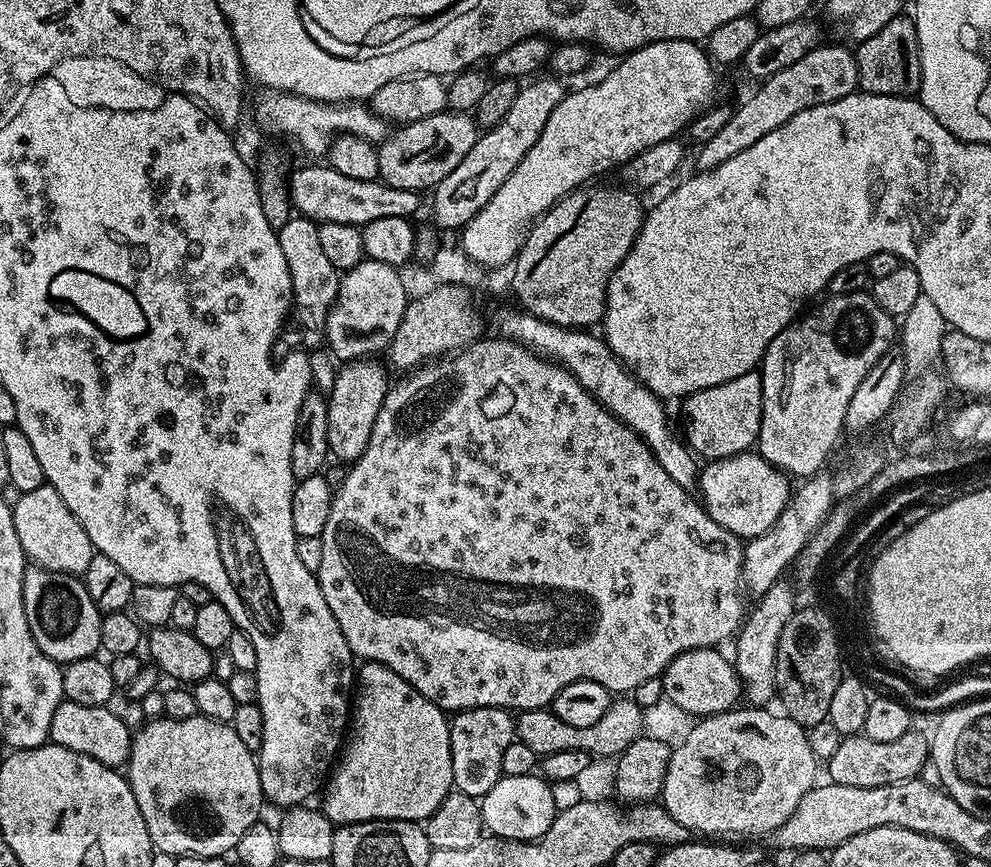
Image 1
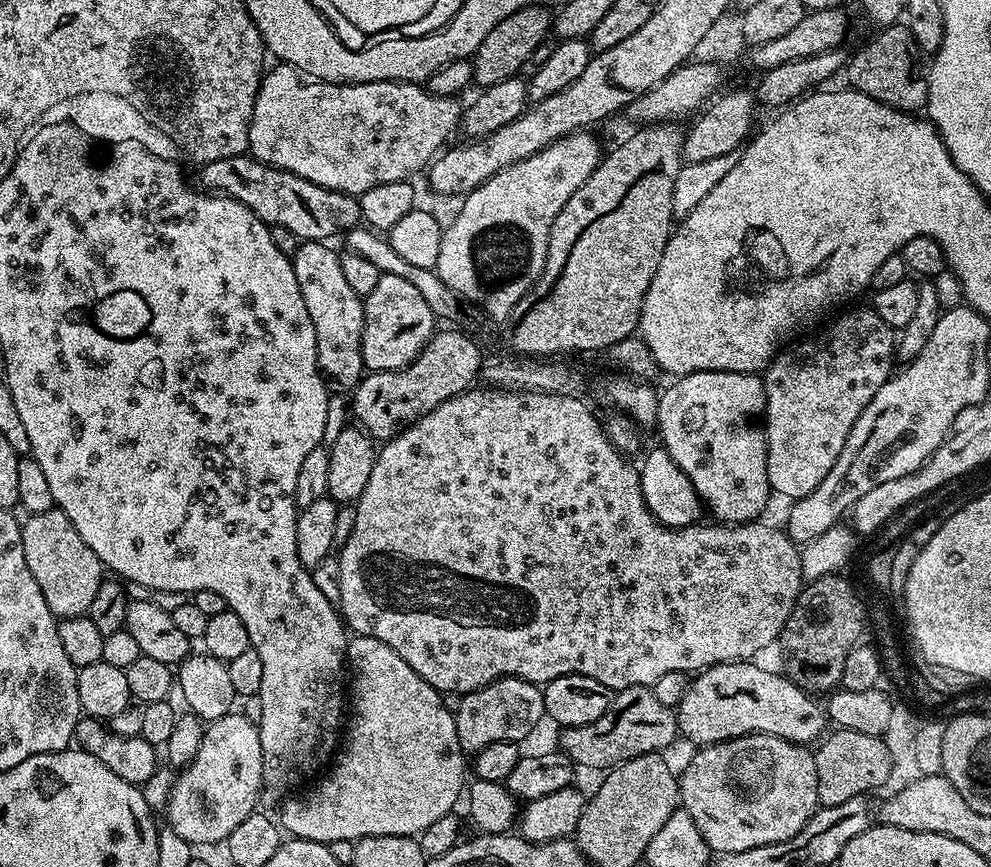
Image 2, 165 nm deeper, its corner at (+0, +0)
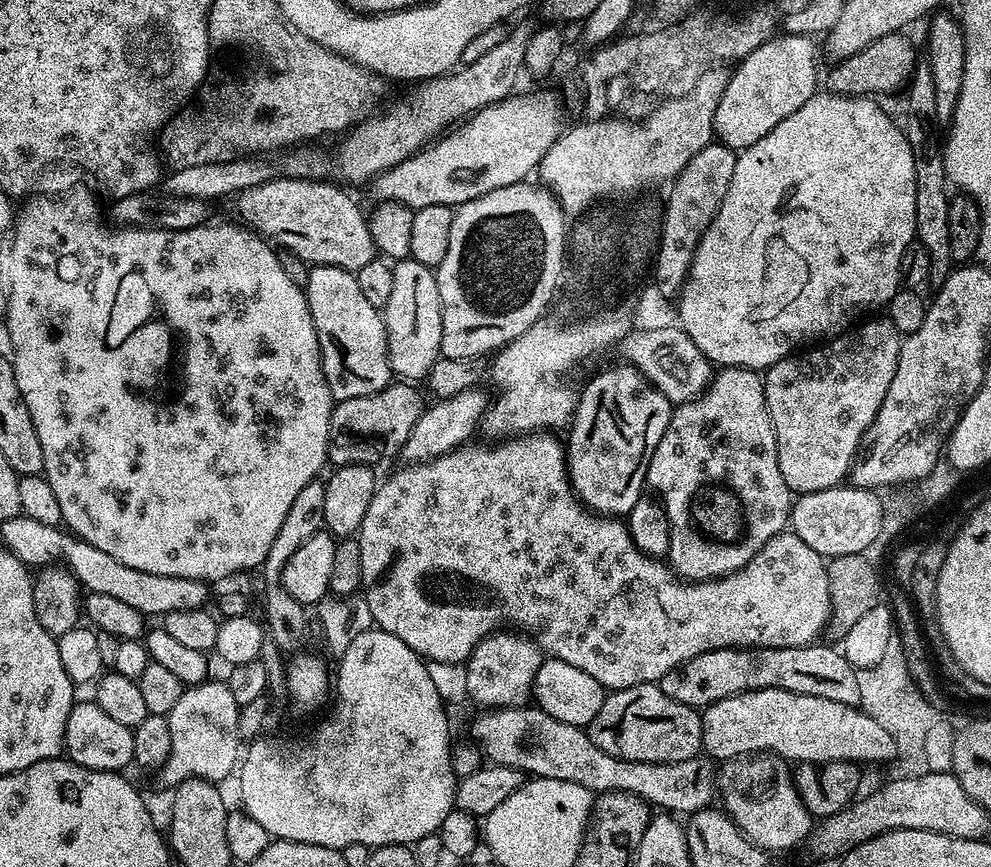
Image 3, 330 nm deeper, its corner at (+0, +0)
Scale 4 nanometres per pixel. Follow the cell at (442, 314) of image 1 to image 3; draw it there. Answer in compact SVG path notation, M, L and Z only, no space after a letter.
M393 382L370 396L339 401L333 407L328 427L328 460L336 466L376 466L387 456L395 457L406 438L410 438L410 430L414 430L426 407L425 401L420 401L420 392L416 388L419 387L408 382Z

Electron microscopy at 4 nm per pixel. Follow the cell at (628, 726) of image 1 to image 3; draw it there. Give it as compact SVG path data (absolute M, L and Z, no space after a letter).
M659 683L639 684L609 691L602 710L594 714L586 729L589 738L614 758L642 763L676 763L701 755L702 716L699 711L666 694Z

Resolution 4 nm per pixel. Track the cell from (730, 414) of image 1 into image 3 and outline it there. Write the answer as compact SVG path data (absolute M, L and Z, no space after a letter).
M721 367L713 375L712 383L708 389L688 404L679 405L672 413L672 421L663 429L664 437L660 445L651 449L646 460L646 472L648 468L648 484L653 488L655 499L659 500L668 515L670 526L670 546L668 547L667 563L677 577L688 582L697 580L716 580L720 576L729 576L739 568L745 568L770 538L774 538L780 532L789 527L794 503L794 493L786 486L786 478L782 478L782 470L778 470L778 446L774 438L774 426L770 422L770 414L766 406L766 394L764 393L764 381L759 371L750 368L726 368Z

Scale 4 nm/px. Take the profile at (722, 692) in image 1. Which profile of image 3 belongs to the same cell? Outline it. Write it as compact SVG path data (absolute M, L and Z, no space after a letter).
M759 688L757 692L739 692L736 696L727 696L708 705L702 712L702 738L703 751L716 762L732 762L737 758L751 757L753 754L771 754L800 764L819 766L830 762L850 762L857 766L865 766L864 764L884 764L898 756L896 740L890 732L885 727L878 726L878 723L859 707L851 708L842 702L830 702L830 698L798 694L781 688Z

